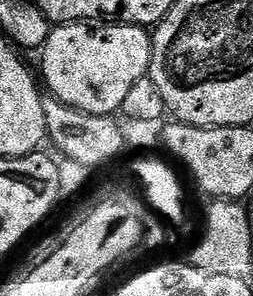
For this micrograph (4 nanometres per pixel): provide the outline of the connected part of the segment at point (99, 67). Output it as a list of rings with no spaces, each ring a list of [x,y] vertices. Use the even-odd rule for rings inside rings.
[[[115,23],[58,25],[42,50],[44,81],[53,98],[90,115],[106,117],[120,113],[122,99],[138,79],[149,76],[152,33],[142,27]]]

